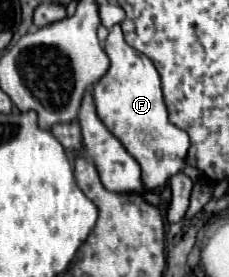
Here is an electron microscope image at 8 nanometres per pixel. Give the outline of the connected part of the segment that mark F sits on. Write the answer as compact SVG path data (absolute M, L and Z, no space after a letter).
M119 25L109 31L105 39L105 53L111 65L93 87L97 115L141 165L143 191L155 191L167 185L167 181L183 169L183 161L189 151L189 135L169 121L161 91L161 77L153 61L125 41Z

